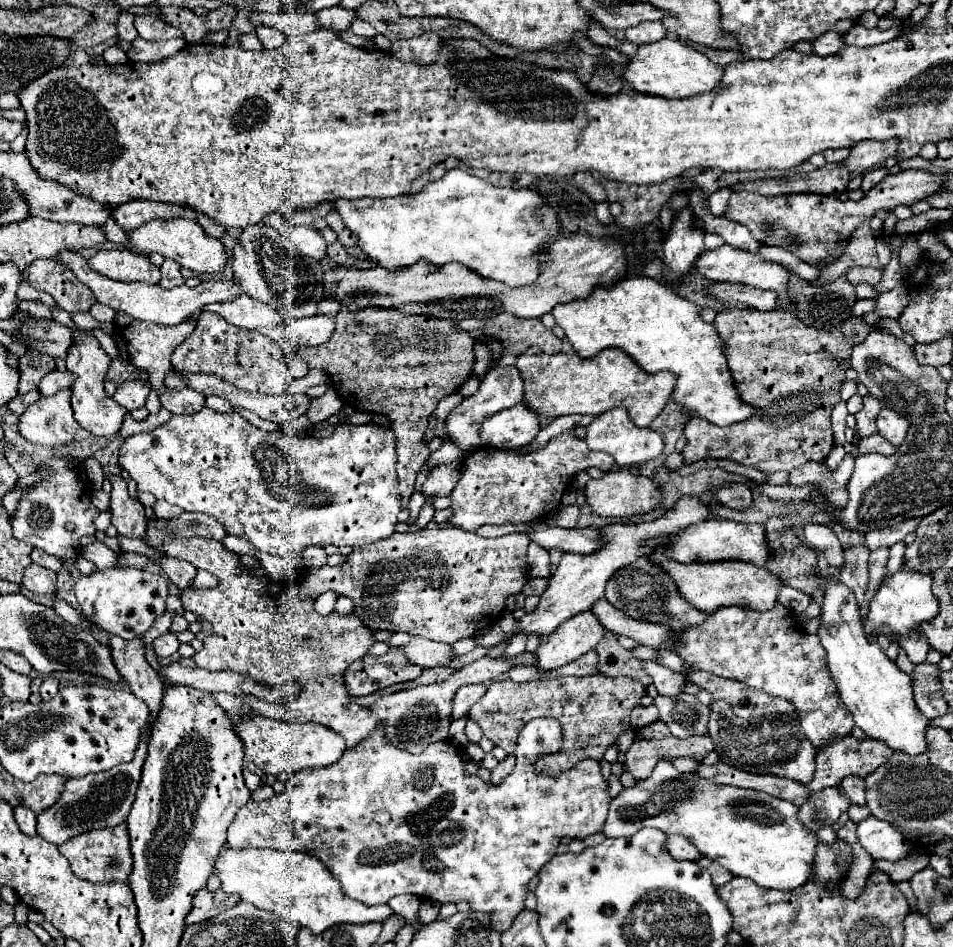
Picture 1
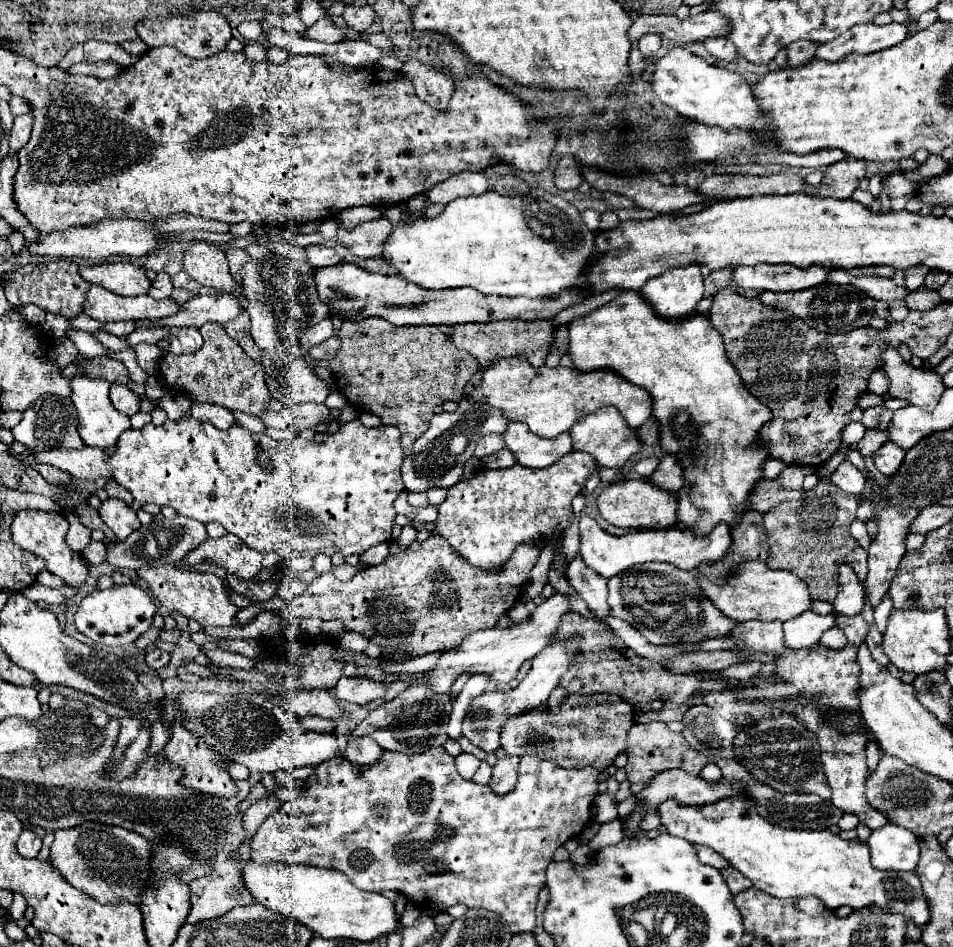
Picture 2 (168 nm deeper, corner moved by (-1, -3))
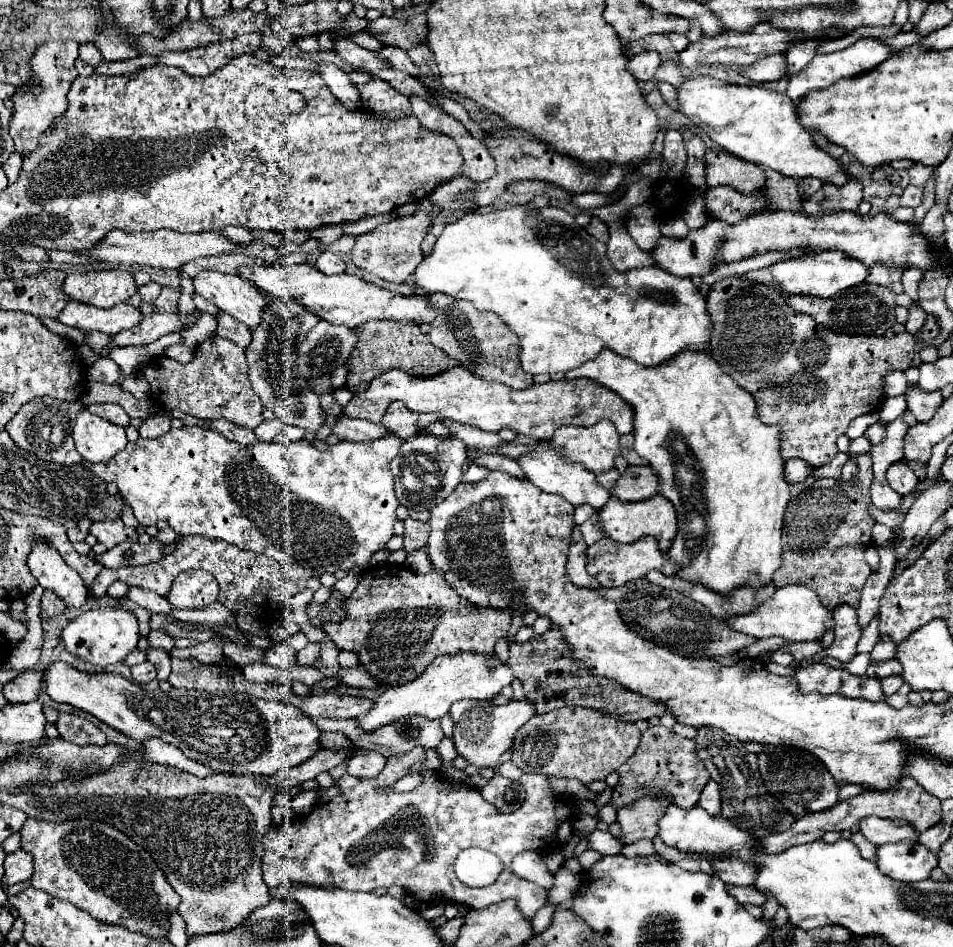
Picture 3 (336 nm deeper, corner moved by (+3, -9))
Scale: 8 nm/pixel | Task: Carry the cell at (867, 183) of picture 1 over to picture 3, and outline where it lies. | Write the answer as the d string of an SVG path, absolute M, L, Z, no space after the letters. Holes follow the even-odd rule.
M907 185L903 189L903 195L901 195L901 207L917 207L921 203L921 195L923 195L923 189L921 187L915 187L915 185Z

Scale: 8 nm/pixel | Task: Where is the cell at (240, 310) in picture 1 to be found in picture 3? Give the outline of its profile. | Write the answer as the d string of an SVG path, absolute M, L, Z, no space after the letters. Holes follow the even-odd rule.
M195 309L191 315L179 315L179 313L157 313L157 315L145 315L139 325L121 331L119 335L113 335L111 347L117 345L149 345L157 341L163 335L189 329L197 323L197 319L203 315L203 311Z

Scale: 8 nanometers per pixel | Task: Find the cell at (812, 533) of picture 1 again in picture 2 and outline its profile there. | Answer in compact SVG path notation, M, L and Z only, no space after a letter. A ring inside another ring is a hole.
M841 565L839 569L839 593L833 601L835 613L845 617L855 617L863 611L865 597L863 597L863 585L855 577L853 569L849 565Z

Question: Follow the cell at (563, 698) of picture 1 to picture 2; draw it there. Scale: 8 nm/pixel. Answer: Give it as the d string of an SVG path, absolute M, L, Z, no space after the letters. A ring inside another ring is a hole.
M556 687L545 705L535 709L535 713L523 713L523 717L515 717L507 721L501 733L501 747L507 755L537 755L541 759L549 759L567 769L579 769L593 765L597 771L605 771L619 753L625 751L627 733L633 721L633 705L615 695L569 695L563 687Z

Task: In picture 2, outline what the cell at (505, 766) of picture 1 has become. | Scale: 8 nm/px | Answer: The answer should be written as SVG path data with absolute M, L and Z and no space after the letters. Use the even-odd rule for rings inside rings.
M505 757L499 759L497 765L493 767L493 775L489 781L489 787L497 795L507 795L515 789L517 783L517 767L519 767L519 757Z

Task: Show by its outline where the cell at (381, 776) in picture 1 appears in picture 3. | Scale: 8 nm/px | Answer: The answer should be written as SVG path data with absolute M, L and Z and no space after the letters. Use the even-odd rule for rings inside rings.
M413 747L413 751L405 755L387 757L387 765L375 779L355 779L351 775L339 777L335 783L339 787L339 795L329 799L327 803L317 803L307 817L291 819L291 821L285 821L283 825L273 823L267 829L267 835L263 837L263 849L265 849L261 859L263 879L269 889L289 881L309 883L319 887L341 887L347 891L373 891L377 887L387 889L387 887L399 885L415 899L421 899L421 901L445 899L469 909L481 909L481 907L489 907L493 903L511 899L517 903L521 915L527 921L531 921L533 915L545 905L547 889L517 877L511 871L511 859L523 851L545 853L565 845L573 837L575 809L569 807L561 797L553 793L547 775L523 773L519 781L527 791L527 799L517 811L501 813L491 803L483 801L479 789L467 783L443 781L435 769L425 767L425 749ZM407 775L419 775L421 785L417 785L413 791L407 791L407 793L395 791L393 785ZM469 847L491 851L503 861L503 871L493 885L487 885L483 889L473 889L463 885L455 877L455 871L453 871L455 857Z

